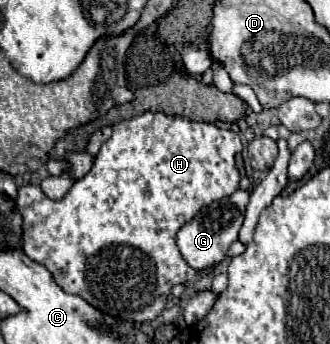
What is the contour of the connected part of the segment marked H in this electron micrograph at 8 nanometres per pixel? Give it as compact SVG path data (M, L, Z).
M144 113L144 115L138 115L138 117L132 117L132 119L126 119L126 121L120 121L120 123L114 123L112 125L112 137L100 147L96 159L94 159L94 165L90 169L90 173L78 181L74 181L74 185L70 187L70 191L66 193L64 199L60 201L52 201L48 199L42 189L38 185L24 185L18 189L18 197L16 197L16 207L18 211L22 213L24 217L24 253L32 259L32 261L38 261L40 265L44 265L54 281L66 291L66 293L72 293L72 295L80 295L82 299L86 299L92 307L100 309L102 313L108 313L112 317L120 317L120 319L128 319L128 321L134 321L134 323L144 323L144 321L154 321L162 309L166 307L166 299L170 295L170 289L176 285L176 283L188 283L196 277L196 271L184 261L184 257L180 255L180 249L176 245L176 233L178 229L192 221L194 215L204 207L204 205L210 205L212 201L216 199L222 199L222 197L228 197L232 195L234 191L238 191L238 183L240 183L240 173L238 173L238 167L236 167L236 153L242 151L242 141L240 141L240 135L234 133L234 131L228 131L228 129L220 129L216 127L214 123L202 123L202 121L192 121L192 119L186 119L186 117L170 117L166 113Z

